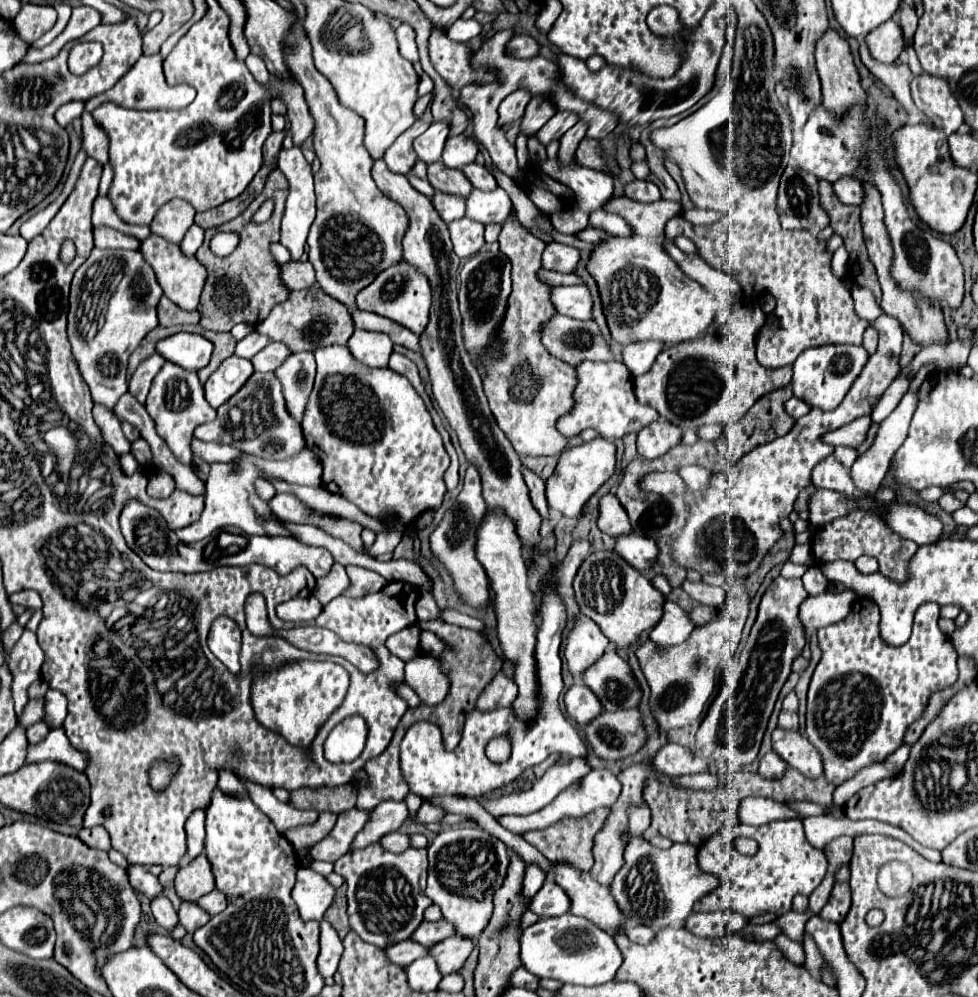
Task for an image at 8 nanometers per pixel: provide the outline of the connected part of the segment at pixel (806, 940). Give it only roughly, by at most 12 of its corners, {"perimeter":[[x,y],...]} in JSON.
{"perimeter":[[803,933],[807,953],[805,967],[815,979],[821,979],[819,967],[823,959],[811,935]]}

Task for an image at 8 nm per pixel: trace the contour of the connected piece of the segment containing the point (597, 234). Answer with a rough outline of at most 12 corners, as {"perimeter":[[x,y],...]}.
{"perimeter":[[587,227],[577,233],[581,241],[599,243],[607,239],[601,229]]}

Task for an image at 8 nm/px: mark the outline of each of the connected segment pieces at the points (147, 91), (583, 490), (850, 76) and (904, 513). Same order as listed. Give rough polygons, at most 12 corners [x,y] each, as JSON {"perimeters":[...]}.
{"perimeters":[[[143,55],[95,107],[183,109],[189,85],[169,87],[161,55]],[[603,437],[563,451],[547,479],[549,507],[579,517],[615,473]],[[833,27],[817,39],[823,105],[863,103],[849,43]],[[895,503],[887,521],[917,545],[937,543],[943,523],[907,503]]]}

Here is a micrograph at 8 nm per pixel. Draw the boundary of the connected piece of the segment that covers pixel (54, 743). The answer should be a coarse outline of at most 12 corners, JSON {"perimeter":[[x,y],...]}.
{"perimeter":[[63,729],[31,745],[29,761],[51,759],[85,771],[87,757],[71,747]]}

